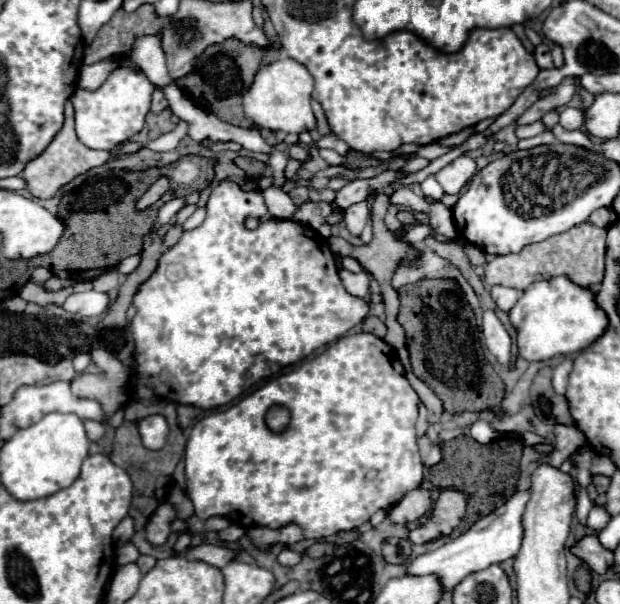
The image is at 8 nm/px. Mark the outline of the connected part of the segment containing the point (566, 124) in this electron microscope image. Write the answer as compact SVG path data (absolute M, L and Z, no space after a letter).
M564 108L560 114L560 124L566 130L578 130L584 126L584 110L582 108Z

